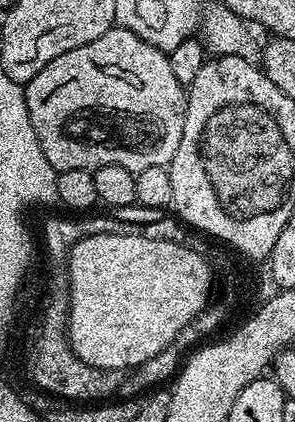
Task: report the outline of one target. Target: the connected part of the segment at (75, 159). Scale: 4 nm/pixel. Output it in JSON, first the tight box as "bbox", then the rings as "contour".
{"bbox":[24,28,187,174],"contour":[[[109,28],[107,34],[99,34],[95,42],[87,42],[87,46],[75,46],[75,50],[67,50],[67,54],[59,54],[59,58],[51,58],[35,78],[31,78],[24,85],[25,101],[27,102],[27,114],[31,118],[31,126],[35,130],[35,138],[39,138],[39,146],[43,146],[43,154],[47,162],[57,173],[63,170],[90,170],[99,166],[127,166],[134,174],[147,170],[147,166],[167,166],[175,158],[175,150],[179,150],[179,138],[183,138],[183,118],[185,117],[185,102],[187,99],[186,85],[175,78],[171,70],[171,62],[166,53],[160,52],[151,42],[143,42],[139,34],[131,34],[131,30]]]}

